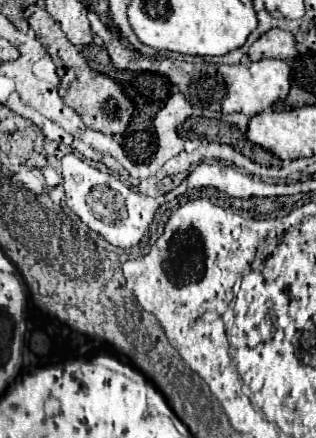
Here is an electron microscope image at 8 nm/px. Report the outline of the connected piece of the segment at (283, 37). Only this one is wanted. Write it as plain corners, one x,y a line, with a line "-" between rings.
274,28
266,34
262,34
248,52
250,60
262,60
262,58
278,58
278,60
290,60
298,56
296,38
294,34
288,34
286,30

